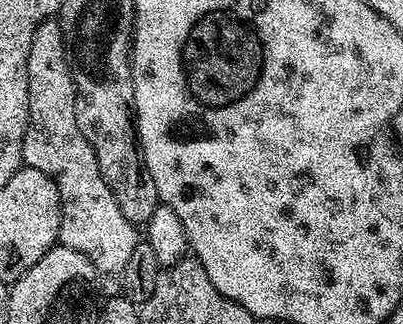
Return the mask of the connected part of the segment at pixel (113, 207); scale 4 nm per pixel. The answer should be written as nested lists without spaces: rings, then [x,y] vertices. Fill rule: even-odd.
[[[50,19],[38,25],[31,39],[31,51],[27,55],[27,83],[29,84],[29,118],[23,135],[21,159],[28,168],[43,171],[57,184],[61,200],[58,242],[71,251],[79,251],[79,255],[86,257],[93,270],[102,278],[120,278],[125,272],[131,251],[135,251],[137,246],[139,229],[129,222],[123,215],[123,211],[119,211],[119,203],[115,203],[115,195],[111,187],[107,187],[99,171],[93,148],[87,143],[87,139],[83,139],[83,131],[79,131],[77,88],[73,83],[73,71],[69,68],[67,60],[65,40],[61,38],[61,27],[56,20]]]

